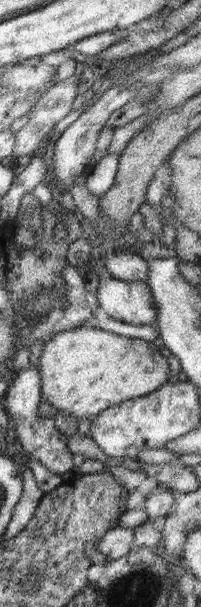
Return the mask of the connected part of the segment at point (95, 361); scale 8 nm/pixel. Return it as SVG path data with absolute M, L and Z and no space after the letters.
M82 326L56 334L44 348L39 357L38 369L41 376L41 399L58 411L81 418L93 419L104 410L122 402L142 398L152 394L173 376L175 364L172 359L162 356L154 344L146 340L126 338L112 332L105 332L91 326Z

